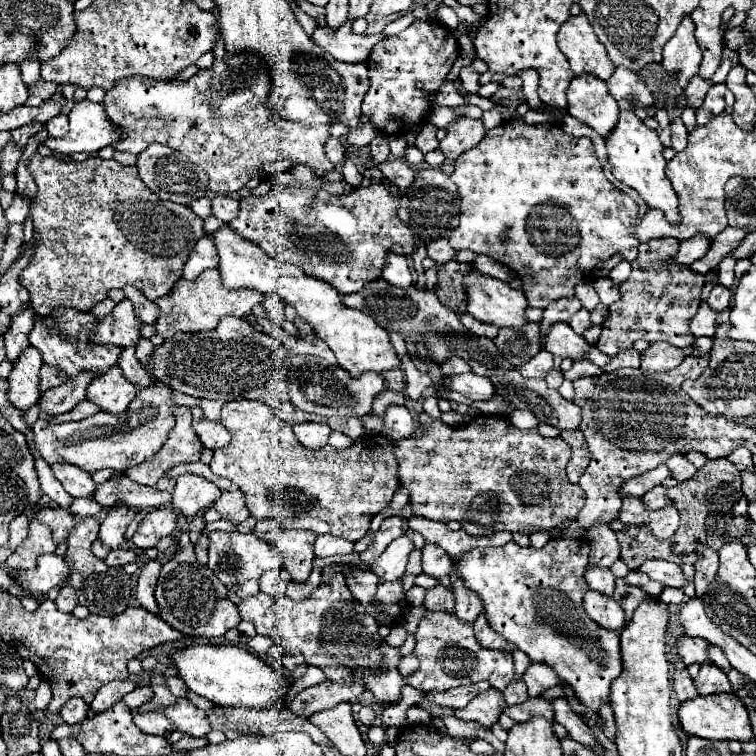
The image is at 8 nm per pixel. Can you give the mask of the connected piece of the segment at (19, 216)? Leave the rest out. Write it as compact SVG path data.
M15 195L11 207L5 211L5 217L9 223L23 223L23 219L27 217L29 213L29 199L23 197L23 195Z

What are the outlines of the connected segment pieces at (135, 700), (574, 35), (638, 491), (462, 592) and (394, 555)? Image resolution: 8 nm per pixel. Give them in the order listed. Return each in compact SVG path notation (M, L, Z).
M137 687L135 691L131 691L131 693L127 693L125 697L123 697L123 701L133 709L133 707L139 707L139 705L143 705L143 703L147 703L149 701L149 687Z
M583 13L577 17L569 17L561 25L557 33L557 43L569 59L575 75L593 73L599 79L607 81L615 71L615 65L611 63L605 45L597 39L587 15Z
M659 465L635 479L629 479L627 483L623 483L619 493L621 495L645 495L653 487L661 485L665 479L671 479L671 469L667 465Z
M455 565L451 567L449 577L451 577L453 591L455 591L455 595L457 595L457 605L455 605L457 617L463 619L463 621L475 621L475 617L477 617L477 615L481 613L481 609L483 609L481 597L479 597L475 591L471 591L471 589L467 589L467 587L463 585L463 579L457 575L457 567L455 567Z
M401 535L395 539L371 565L371 571L385 581L393 581L393 579L401 579L405 573L405 565L409 559L409 553L415 549L412 541Z

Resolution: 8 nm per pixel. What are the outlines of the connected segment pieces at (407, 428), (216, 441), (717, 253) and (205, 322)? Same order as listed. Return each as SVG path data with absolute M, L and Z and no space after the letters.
M391 405L385 413L383 423L383 435L389 435L389 439L399 441L401 437L411 435L417 429L417 419L409 413L405 405Z
M209 419L193 421L193 429L207 449L221 449L221 447L229 445L229 441L231 441L229 431L221 423L215 423Z
M727 227L725 231L721 231L717 237L713 237L709 253L703 255L697 263L691 263L689 269L695 273L709 273L709 269L717 267L721 263L721 259L725 259L733 247L737 247L737 243L741 243L741 239L745 237L743 231L737 231L733 227Z
M217 269L201 273L195 281L179 279L175 287L161 299L155 301L161 307L161 319L155 323L155 329L165 339L173 337L177 331L195 333L195 331L213 331L219 325L221 317L233 315L245 319L255 305L263 303L263 295L249 289L227 289L217 275Z

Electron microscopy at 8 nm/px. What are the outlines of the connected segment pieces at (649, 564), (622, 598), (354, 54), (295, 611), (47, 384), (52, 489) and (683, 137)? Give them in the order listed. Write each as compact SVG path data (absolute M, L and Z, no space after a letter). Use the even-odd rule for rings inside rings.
M649 559L645 561L637 573L645 573L649 579L659 581L663 585L671 585L671 587L681 587L685 583L683 575L681 575L681 567L663 559Z
M617 579L617 587L615 587L615 593L613 593L613 599L625 611L625 627L629 625L629 619L631 619L631 615L633 615L633 611L635 611L635 607L639 603L643 603L643 601L655 601L651 595L645 595L645 591L637 589L637 587L629 587L629 585L621 583L619 579Z
M349 19L337 31L331 31L329 27L317 27L317 31L311 37L323 51L333 55L333 59L337 61L365 63L369 59L373 45L385 35L357 35L353 33L353 19Z
M323 571L321 585L303 603L291 601L287 595L269 597L257 593L239 603L241 619L251 621L259 635L271 637L285 651L297 649L303 653L309 665L319 667L327 679L345 681L357 679L369 689L377 703L397 703L401 701L401 689L407 685L407 677L399 673L397 665L403 655L399 647L385 645L377 635L375 619L365 611L365 607L351 597L341 571ZM365 647L379 647L377 651L365 651Z
M41 367L41 393L55 387L55 385L61 385L65 375L61 375L61 371L53 371L51 367Z
M33 451L33 453L35 453L35 469L37 469L37 475L39 475L39 483L41 483L43 493L49 495L49 499L55 501L59 507L69 509L71 503L75 501L75 497L69 495L69 493L61 487L61 483L57 483L57 479L55 479L53 473L51 473L51 467L49 467L41 457L37 457L37 451Z
M675 119L671 123L671 147L675 151L681 151L687 145L687 129L681 119Z

